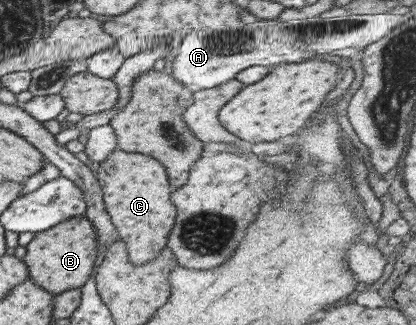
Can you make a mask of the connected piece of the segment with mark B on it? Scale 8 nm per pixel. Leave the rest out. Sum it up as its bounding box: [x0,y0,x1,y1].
[22,216,97,296]

